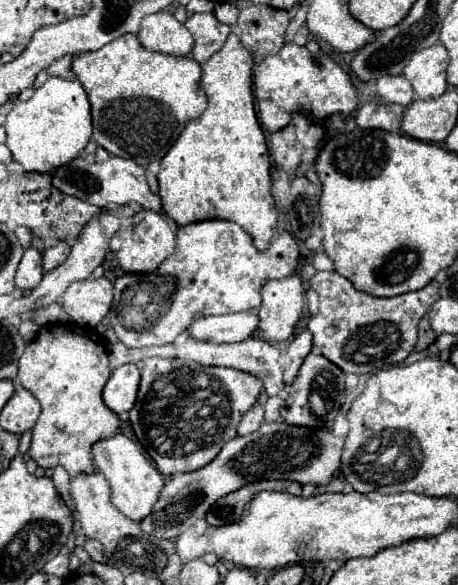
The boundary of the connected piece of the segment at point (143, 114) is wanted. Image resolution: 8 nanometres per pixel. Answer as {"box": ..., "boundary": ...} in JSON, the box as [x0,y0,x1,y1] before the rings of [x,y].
{"box":[72,33,208,167],"boundary":[[[124,33],[98,51],[78,55],[72,69],[90,95],[94,141],[112,155],[130,157],[140,167],[146,167],[150,161],[160,161],[168,153],[170,145],[174,145],[186,123],[198,117],[208,105],[202,89],[202,65],[198,61],[192,57],[170,57],[158,51],[148,51],[132,33]]]}

